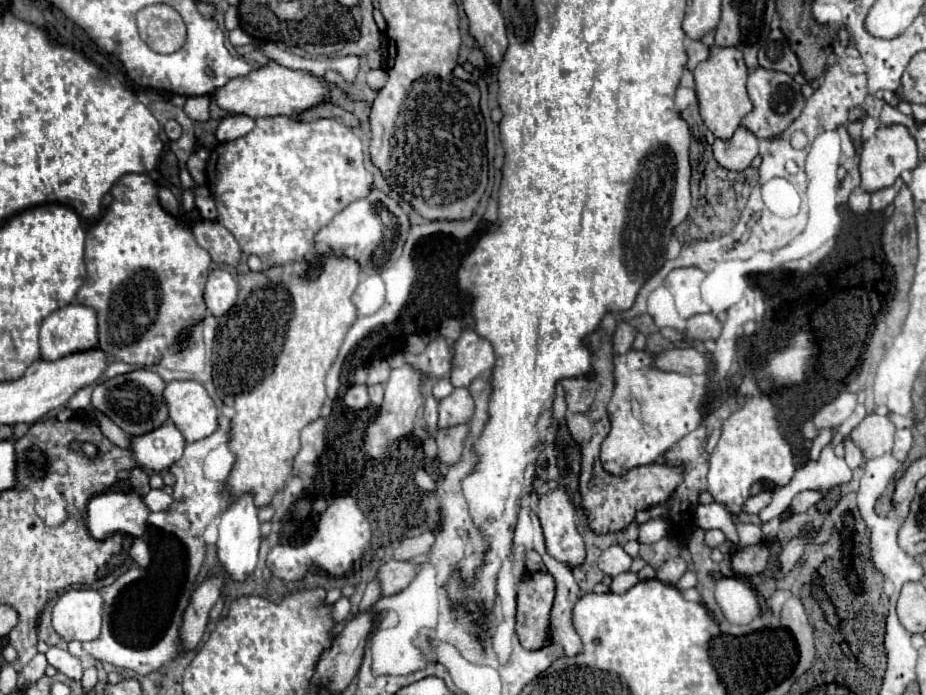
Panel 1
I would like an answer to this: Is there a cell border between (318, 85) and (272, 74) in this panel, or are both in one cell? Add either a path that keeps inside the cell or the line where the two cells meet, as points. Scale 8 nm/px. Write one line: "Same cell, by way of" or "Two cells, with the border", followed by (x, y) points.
Same cell, by way of (293, 88)

